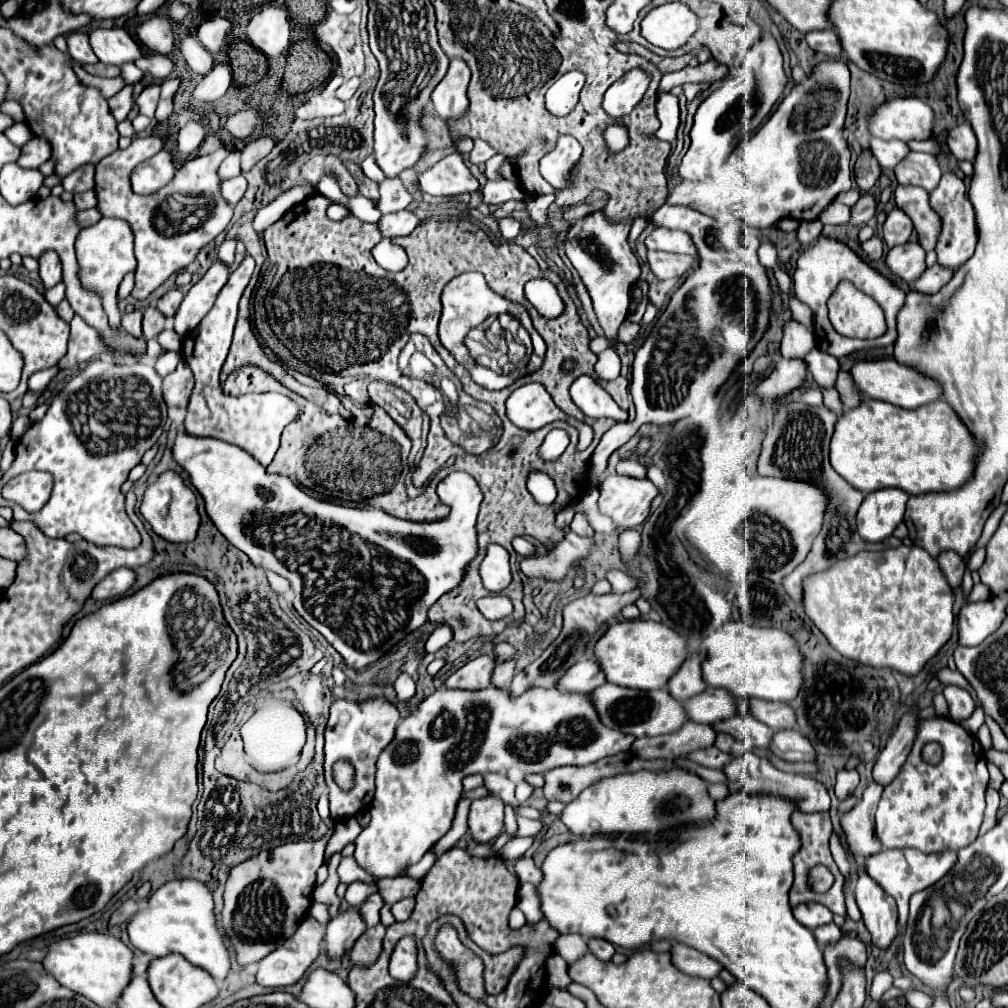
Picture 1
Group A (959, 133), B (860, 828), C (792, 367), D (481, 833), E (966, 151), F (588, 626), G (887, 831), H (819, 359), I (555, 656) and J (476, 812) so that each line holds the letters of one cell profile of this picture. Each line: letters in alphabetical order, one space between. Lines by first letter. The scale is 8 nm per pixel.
A E
B
C
D J
F I
G
H

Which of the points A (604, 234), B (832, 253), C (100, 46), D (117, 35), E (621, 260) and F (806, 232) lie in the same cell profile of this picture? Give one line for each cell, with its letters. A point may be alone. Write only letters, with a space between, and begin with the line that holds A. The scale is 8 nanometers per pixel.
A E
B
C D
F

